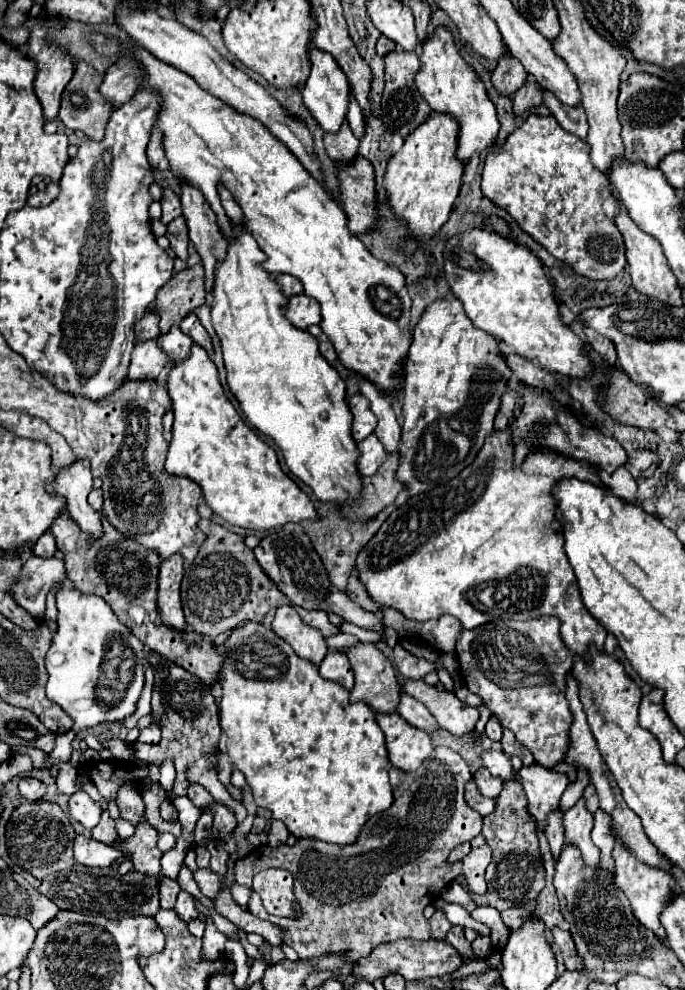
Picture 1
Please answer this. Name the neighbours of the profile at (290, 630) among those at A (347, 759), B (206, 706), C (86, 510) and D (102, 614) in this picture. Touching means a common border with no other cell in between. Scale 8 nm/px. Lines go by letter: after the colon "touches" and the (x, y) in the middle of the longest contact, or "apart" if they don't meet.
A: touches (292, 648)
B: apart
C: apart
D: apart

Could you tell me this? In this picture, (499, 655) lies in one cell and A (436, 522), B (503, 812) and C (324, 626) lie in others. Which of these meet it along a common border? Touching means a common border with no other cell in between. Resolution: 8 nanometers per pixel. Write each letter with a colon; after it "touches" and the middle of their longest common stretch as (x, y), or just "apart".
A: touches (526, 619)
B: apart
C: apart

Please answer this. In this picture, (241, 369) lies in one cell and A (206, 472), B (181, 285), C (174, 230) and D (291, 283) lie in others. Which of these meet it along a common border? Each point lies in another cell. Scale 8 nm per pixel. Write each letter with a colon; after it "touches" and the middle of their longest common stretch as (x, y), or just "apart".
A: touches (250, 424)
B: touches (204, 279)
C: touches (187, 229)
D: touches (280, 286)

